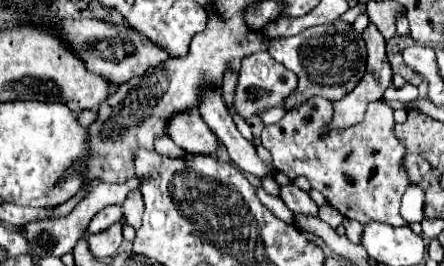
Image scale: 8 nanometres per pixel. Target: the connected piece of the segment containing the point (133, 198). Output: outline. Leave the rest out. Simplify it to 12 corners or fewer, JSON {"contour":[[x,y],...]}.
{"contour":[[140,191],[124,201],[126,221],[138,229],[142,223],[144,203]]}

